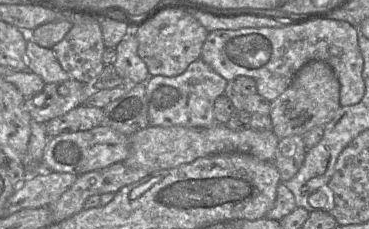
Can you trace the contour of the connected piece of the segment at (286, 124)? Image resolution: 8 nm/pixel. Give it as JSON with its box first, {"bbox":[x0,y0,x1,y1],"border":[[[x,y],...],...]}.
{"bbox":[269,60,341,139],"border":[[[319,60],[308,62],[294,75],[288,88],[270,101],[269,117],[273,132],[281,139],[292,135],[303,136],[315,126],[324,126],[341,107],[339,92],[339,81],[329,64]]]}

